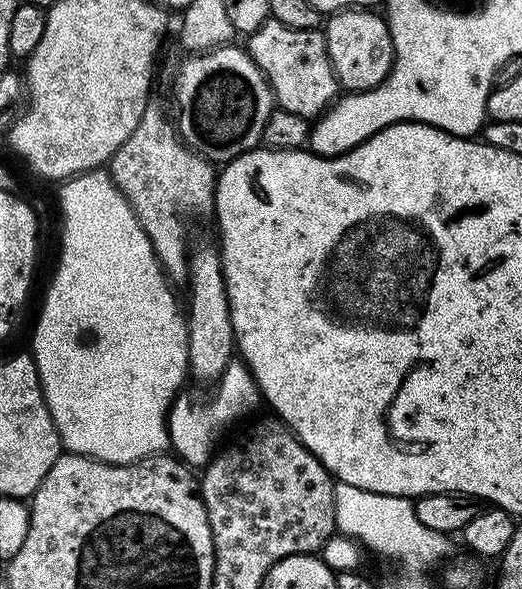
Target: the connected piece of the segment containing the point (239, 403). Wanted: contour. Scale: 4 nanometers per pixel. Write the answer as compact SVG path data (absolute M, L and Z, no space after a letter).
M232 359L229 367L225 367L225 371L219 376L219 380L214 382L213 389L215 389L215 394L212 395L211 401L198 401L195 397L183 397L184 395L176 396L167 415L167 435L170 448L173 450L174 456L191 467L206 465L216 452L215 440L222 435L223 429L229 428L234 421L241 420L246 413L253 412L258 405L261 405L261 394L257 383L242 360Z

